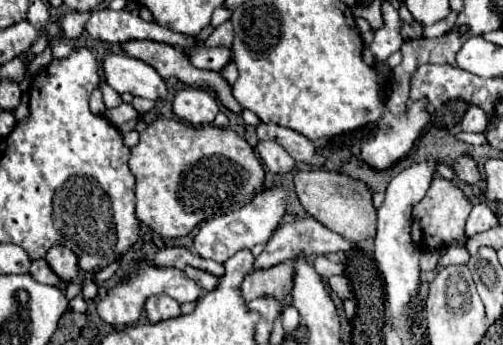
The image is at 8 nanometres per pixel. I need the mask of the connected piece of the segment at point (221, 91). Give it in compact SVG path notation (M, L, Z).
M127 41L127 43L121 43L119 45L119 49L123 49L127 55L131 55L131 57L135 57L135 59L141 59L141 61L145 61L145 63L149 63L151 67L155 67L159 73L161 73L161 77L165 77L165 79L169 79L169 77L177 77L181 83L185 83L185 85L189 85L189 87L199 87L199 89L207 89L207 91L215 91L215 95L217 95L217 99L231 111L231 113L235 113L235 115L241 115L243 113L243 107L235 101L235 97L231 95L231 87L229 87L229 83L219 75L219 73L215 73L215 71L203 71L203 69L195 69L189 61L187 61L187 57L185 57L185 53L181 51L181 49L175 49L173 45L167 45L167 43L157 43L157 41Z

